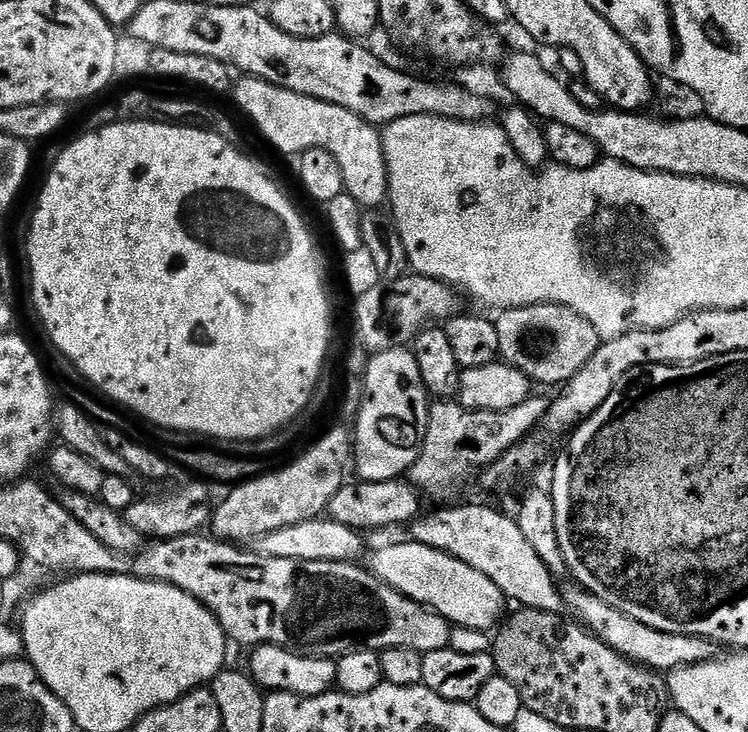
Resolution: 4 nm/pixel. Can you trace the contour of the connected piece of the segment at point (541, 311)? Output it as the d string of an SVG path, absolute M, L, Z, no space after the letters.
M531 304L525 308L505 308L495 317L495 322L498 330L499 359L527 374L529 380L537 385L567 384L574 378L574 374L578 374L578 370L586 366L586 362L590 362L590 358L594 358L602 343L598 330L594 330L594 326L590 326L590 322L582 318L582 314L561 304Z

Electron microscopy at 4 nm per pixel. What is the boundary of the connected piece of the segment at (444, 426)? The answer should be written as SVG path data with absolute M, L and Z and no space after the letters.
M533 394L526 402L514 406L510 410L497 412L472 412L458 402L448 398L440 398L431 403L428 410L428 425L424 435L424 444L416 461L408 469L406 476L411 484L432 492L436 500L443 496L452 496L459 484L481 475L484 469L491 466L525 439L548 415L549 397Z

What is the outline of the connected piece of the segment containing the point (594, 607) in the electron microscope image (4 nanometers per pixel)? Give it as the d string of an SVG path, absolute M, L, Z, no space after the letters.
M568 582L568 585L565 583L562 591L565 605L577 612L575 615L602 643L610 646L618 654L625 656L627 660L651 668L654 672L667 674L679 668L694 666L707 660L715 660L721 655L721 645L714 640L707 640L701 636L691 636L690 634L670 634L666 630L646 626L646 622L638 622L638 618L630 618L630 614L610 606L593 592L579 587L575 583Z

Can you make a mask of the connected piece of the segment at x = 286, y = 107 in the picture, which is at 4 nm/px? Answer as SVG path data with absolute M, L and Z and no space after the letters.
M240 78L235 81L236 104L256 123L256 128L280 152L292 158L311 148L334 154L338 170L342 170L344 191L360 203L361 209L376 210L388 198L388 171L384 138L377 125L366 122L334 102L322 102L306 94L294 94L265 80Z

